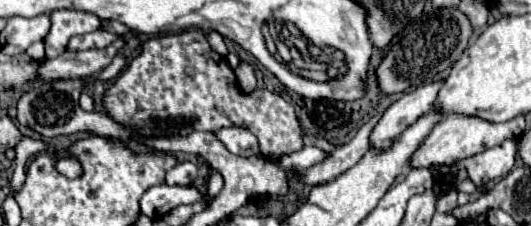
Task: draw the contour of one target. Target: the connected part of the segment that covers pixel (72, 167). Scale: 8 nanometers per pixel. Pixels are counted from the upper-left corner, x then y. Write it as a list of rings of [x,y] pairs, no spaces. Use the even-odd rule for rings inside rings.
[[[60,159],[60,161],[56,163],[56,169],[58,169],[62,175],[70,177],[70,179],[74,179],[74,177],[78,177],[78,175],[82,173],[80,163],[74,161],[74,159]]]

